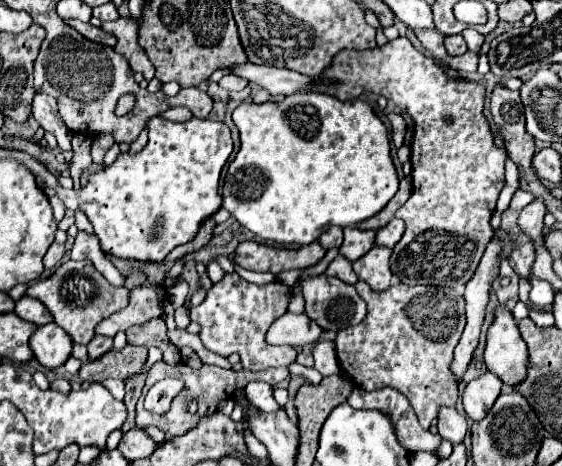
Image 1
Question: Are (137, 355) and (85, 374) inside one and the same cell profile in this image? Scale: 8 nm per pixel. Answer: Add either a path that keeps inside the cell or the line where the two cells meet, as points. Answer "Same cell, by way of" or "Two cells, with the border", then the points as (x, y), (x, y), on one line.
Same cell, by way of (131, 367)

